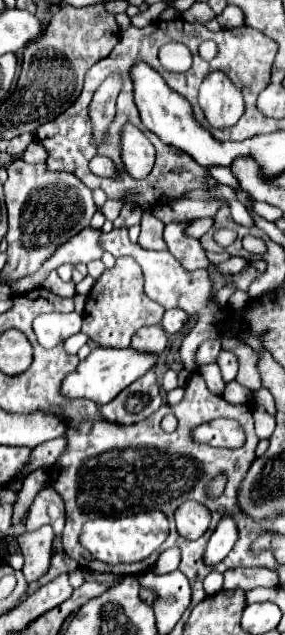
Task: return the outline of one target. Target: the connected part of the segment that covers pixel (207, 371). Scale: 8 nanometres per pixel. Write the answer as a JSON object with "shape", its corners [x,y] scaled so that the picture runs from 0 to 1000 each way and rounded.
{"shape":[[[733,572],[733,575],[698,578],[698,587],[719,594],[719,600],[726,600],[726,613],[740,613],[740,619],[754,619],[754,622],[782,622],[789,603],[782,603],[775,587],[768,587],[768,578],[761,578],[754,572]]]}

